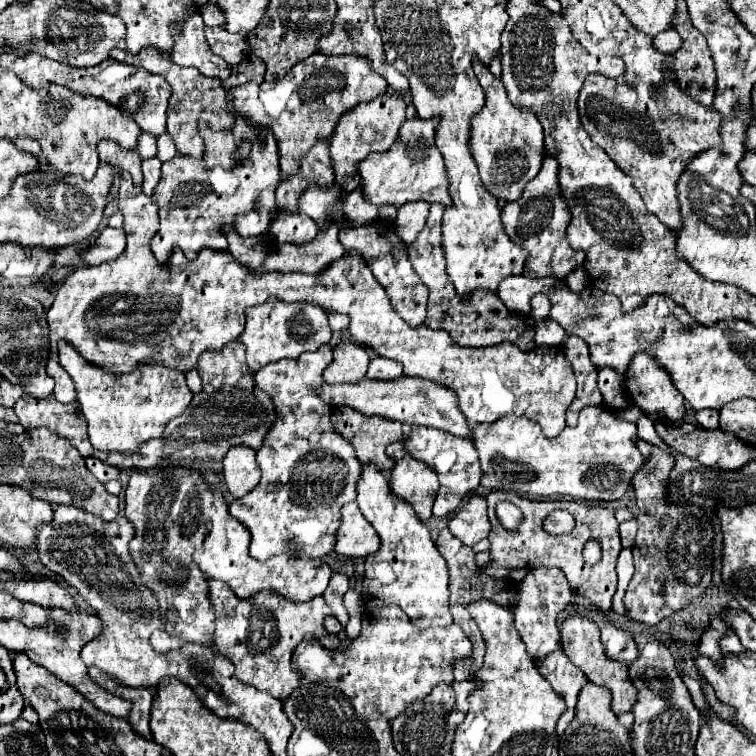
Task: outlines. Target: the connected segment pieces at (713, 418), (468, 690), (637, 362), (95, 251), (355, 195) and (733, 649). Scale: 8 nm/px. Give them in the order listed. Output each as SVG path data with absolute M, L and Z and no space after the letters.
M709 408L701 409L695 413L695 417L703 429L717 429L717 411Z
M455 681L451 684L456 694L457 708L463 711L465 714L469 709L468 697L473 693L475 689L475 683L473 681Z
M637 353L625 371L627 391L633 403L649 417L657 413L669 421L681 421L685 415L685 399L673 387L669 373L653 357Z
M105 227L101 231L101 235L97 237L95 245L89 247L87 251L83 251L83 259L89 265L101 265L101 263L111 261L117 255L121 255L121 251L125 251L125 231Z
M361 185L349 193L349 197L343 203L343 209L351 227L367 225L367 223L373 223L373 219L377 219L377 207L373 207L371 203L365 203L365 197L361 195Z
M729 633L727 637L723 637L721 645L723 645L725 653L747 653L747 649L741 645L741 641L737 639L735 633Z

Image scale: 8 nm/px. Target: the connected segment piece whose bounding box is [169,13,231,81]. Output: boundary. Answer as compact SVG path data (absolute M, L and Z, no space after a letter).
M195 13L189 19L181 21L179 27L181 29L175 35L175 45L169 53L169 59L183 67L195 67L207 77L225 81L231 73L231 67L221 57L215 57L215 53L209 49L203 35L205 25L201 13Z

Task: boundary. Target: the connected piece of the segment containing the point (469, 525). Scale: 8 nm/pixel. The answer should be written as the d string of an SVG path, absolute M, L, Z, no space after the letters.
M471 497L465 507L449 521L449 531L465 545L473 545L485 539L491 531L487 519L487 503L483 497Z

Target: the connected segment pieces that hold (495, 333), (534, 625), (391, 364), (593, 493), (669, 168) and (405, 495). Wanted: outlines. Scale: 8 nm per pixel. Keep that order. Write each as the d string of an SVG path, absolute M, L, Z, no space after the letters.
M421 233L415 243L407 247L413 269L421 277L421 281L429 289L429 309L425 327L429 329L443 329L447 331L459 345L465 347L489 347L495 343L515 343L523 351L531 351L535 347L535 321L531 315L521 315L509 311L497 295L491 291L479 291L479 295L473 295L471 303L463 303L453 287L449 283L449 277L445 275L445 251L441 251L441 233Z
M533 567L527 571L525 579L517 583L517 607L515 607L515 627L527 645L527 653L533 659L541 659L549 655L549 651L559 649L559 629L557 617L563 613L571 601L569 583L559 569L549 567Z
M373 357L367 369L367 377L369 379L397 379L403 375L403 367L401 363L393 361L393 359L385 359L385 357Z
M585 407L579 413L579 425L575 429L565 427L555 439L547 439L541 431L535 431L535 421L529 417L505 415L495 423L481 423L473 427L475 447L479 451L483 479L481 485L487 489L511 489L527 495L549 497L549 495L569 495L571 499L589 501L615 501L621 499L633 475L643 467L645 457L637 449L637 425L617 419L611 411L603 407Z
M593 73L585 79L579 93L579 117L583 129L595 143L613 143L613 155L609 157L633 179L647 209L669 229L681 229L677 181L693 157L721 147L721 113L693 101L677 87L673 77L655 95L637 95L625 79L609 79Z
M393 445L391 449L393 451L389 455L397 455L397 463L391 469L391 491L399 499L411 503L421 521L427 521L439 487L437 473L427 463L415 461L403 447Z

